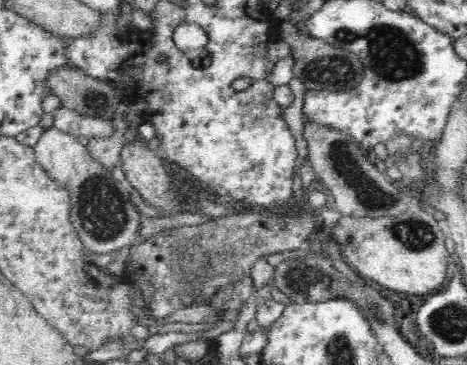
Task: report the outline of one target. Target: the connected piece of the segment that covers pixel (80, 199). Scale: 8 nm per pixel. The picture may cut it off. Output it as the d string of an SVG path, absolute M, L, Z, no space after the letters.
M54 126L43 131L33 149L41 169L61 189L68 191L69 222L85 251L108 255L135 244L142 213L130 198L131 191L127 183L115 179L112 172L94 159L76 137Z

